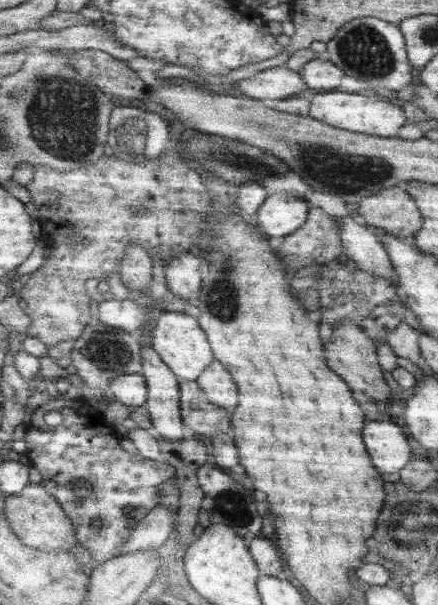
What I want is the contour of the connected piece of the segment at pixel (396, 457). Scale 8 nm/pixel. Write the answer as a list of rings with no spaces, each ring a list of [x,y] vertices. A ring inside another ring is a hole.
[[[368,421],[362,429],[362,441],[378,473],[402,471],[412,459],[406,435],[394,423]]]

